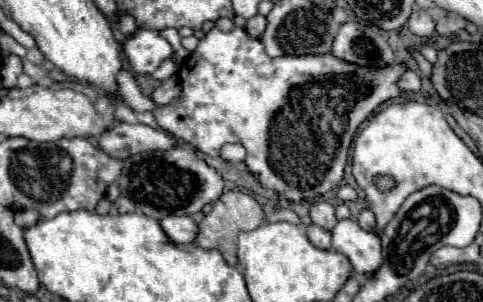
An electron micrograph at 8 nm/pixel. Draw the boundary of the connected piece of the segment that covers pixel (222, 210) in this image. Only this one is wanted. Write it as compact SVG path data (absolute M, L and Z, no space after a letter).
M226 191L222 197L212 205L212 211L198 223L198 239L196 243L204 249L216 249L222 253L228 265L236 265L236 237L242 231L258 229L264 223L264 211L260 203L242 191Z

